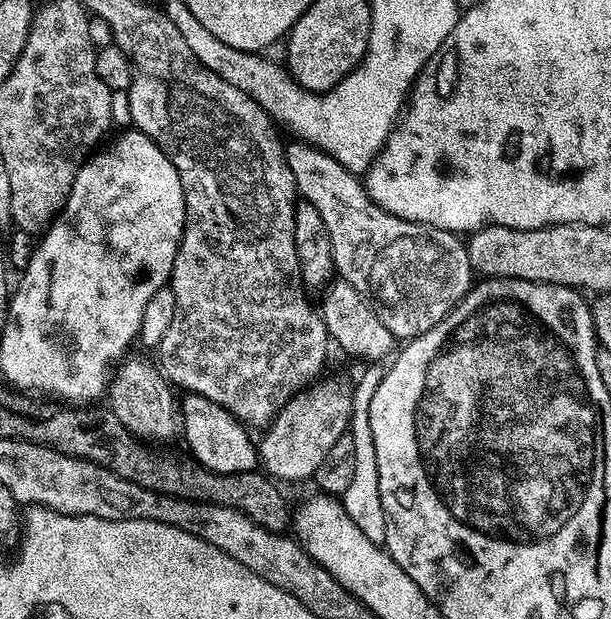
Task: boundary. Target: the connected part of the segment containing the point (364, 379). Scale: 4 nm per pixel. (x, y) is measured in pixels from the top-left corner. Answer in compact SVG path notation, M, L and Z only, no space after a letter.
M365 367L366 370L361 376L355 390L352 390L352 410L348 428L354 440L354 452L356 454L355 473L352 475L352 482L347 491L342 495L342 503L347 514L352 518L352 522L360 528L365 538L377 545L383 545L386 540L387 524L386 513L380 502L379 492L379 472L376 470L375 445L372 444L371 424L370 424L370 404L371 398L375 395L375 390L379 386L381 375L375 367Z

